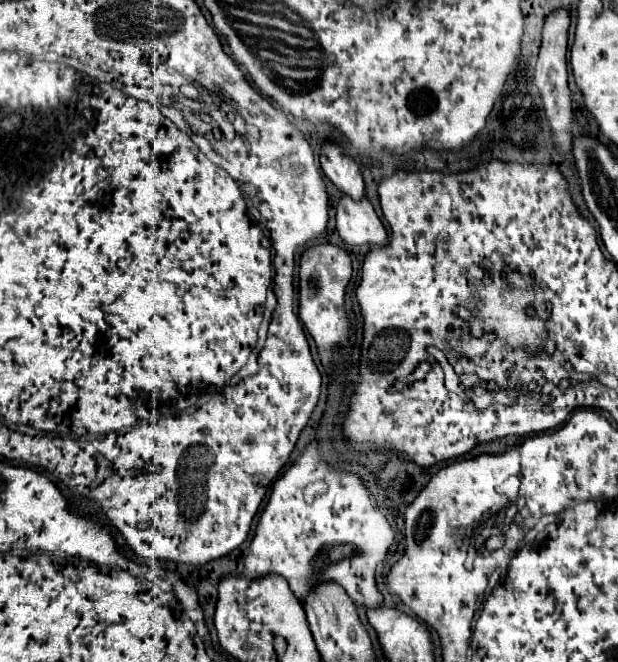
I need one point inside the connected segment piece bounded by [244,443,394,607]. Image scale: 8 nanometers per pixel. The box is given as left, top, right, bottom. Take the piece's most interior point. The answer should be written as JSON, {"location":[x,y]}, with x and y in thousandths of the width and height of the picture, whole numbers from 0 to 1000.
{"location":[516,793]}

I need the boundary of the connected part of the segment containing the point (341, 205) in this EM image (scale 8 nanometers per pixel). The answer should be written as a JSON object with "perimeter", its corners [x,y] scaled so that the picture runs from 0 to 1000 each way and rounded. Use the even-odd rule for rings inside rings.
{"perimeter":[[[553,295],[544,313],[544,346],[563,370],[621,370],[628,364],[595,298],[576,304],[566,295]]]}

